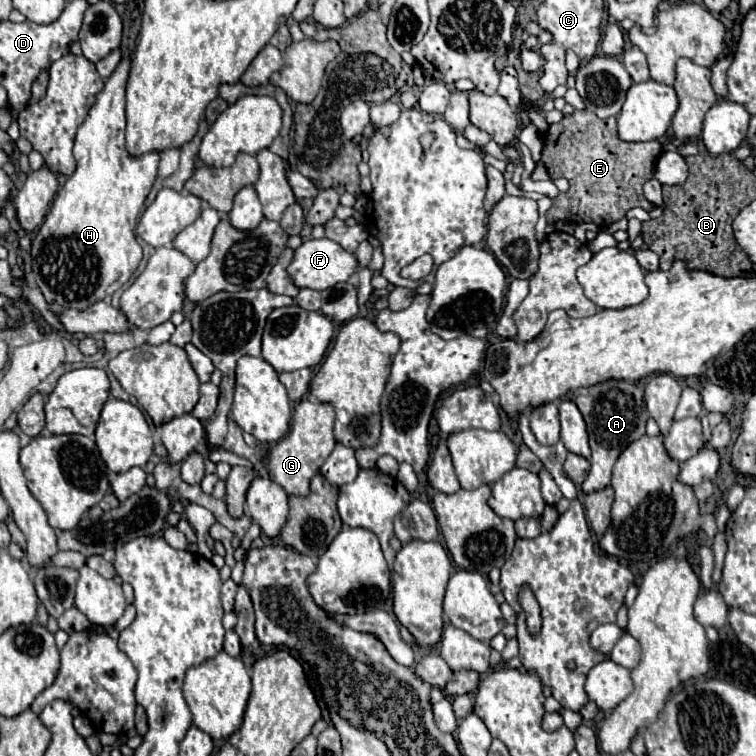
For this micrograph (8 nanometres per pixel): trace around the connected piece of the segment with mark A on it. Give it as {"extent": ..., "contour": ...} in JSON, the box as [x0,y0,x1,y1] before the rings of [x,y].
{"extent":[571,381,649,493],"contour":[[[603,381],[591,387],[581,387],[571,391],[571,401],[579,407],[587,431],[589,431],[589,445],[591,445],[591,471],[587,479],[583,481],[581,489],[583,493],[593,493],[601,491],[609,485],[611,481],[611,469],[623,451],[623,445],[629,445],[631,441],[639,439],[645,433],[645,423],[649,419],[645,399],[643,399],[643,389],[637,387],[635,383],[629,381]]]}

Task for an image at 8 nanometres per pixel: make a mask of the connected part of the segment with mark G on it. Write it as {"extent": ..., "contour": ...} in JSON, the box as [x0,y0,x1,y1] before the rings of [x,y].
{"extent":[269,399,335,495],"contour":[[[303,399],[301,403],[297,403],[293,411],[291,431],[269,453],[269,475],[289,495],[309,493],[311,477],[319,471],[323,459],[327,459],[327,455],[335,447],[333,425],[335,425],[335,409],[329,403],[319,403],[313,399]]]}

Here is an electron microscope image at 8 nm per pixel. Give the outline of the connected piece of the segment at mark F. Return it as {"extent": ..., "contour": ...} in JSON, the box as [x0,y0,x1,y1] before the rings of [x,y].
{"extent":[289,237,359,291],"contour":[[[323,237],[323,239],[303,241],[303,245],[295,251],[295,257],[289,265],[289,275],[293,277],[293,281],[299,289],[311,287],[311,289],[323,291],[327,287],[333,287],[335,283],[347,281],[357,271],[357,267],[359,267],[359,263],[357,263],[357,257],[353,253],[345,251],[339,243]]]}

